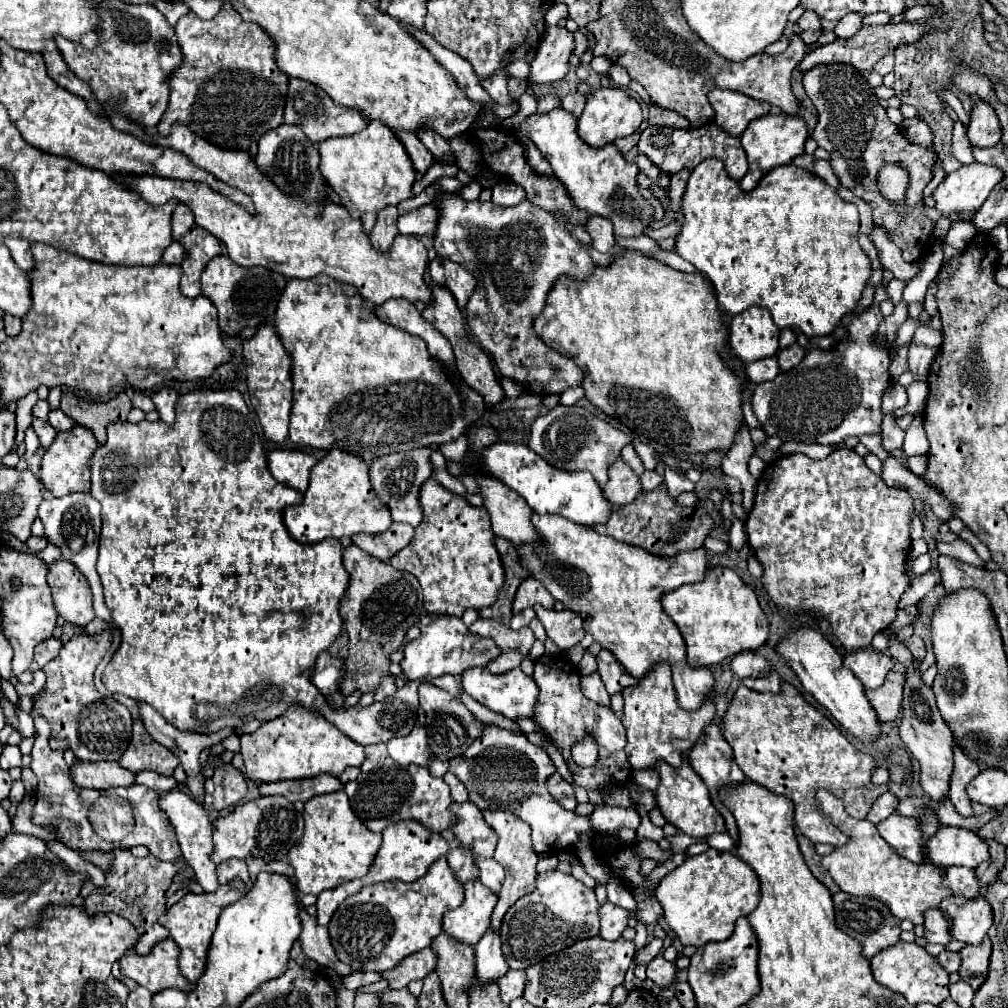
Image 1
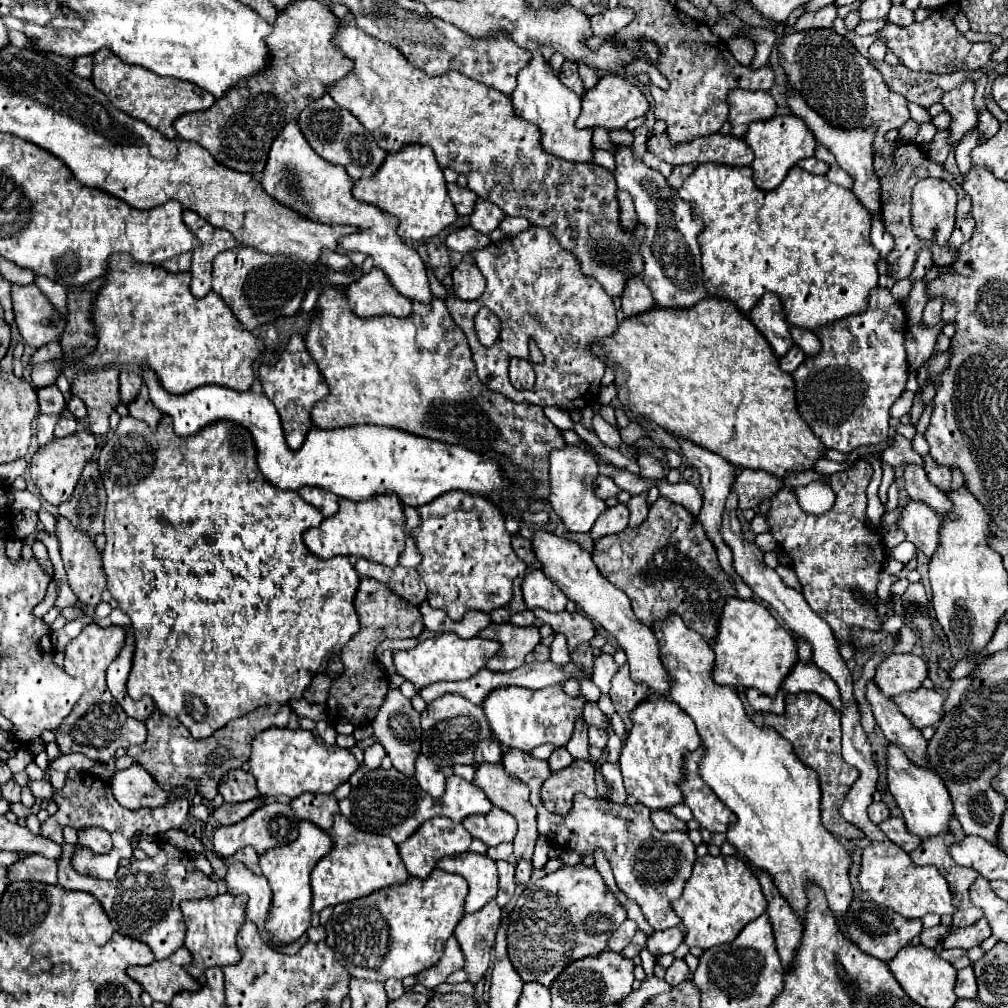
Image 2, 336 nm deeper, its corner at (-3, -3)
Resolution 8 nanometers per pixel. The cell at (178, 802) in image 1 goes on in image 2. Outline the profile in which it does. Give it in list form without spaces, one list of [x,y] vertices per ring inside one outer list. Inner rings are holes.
[[[236,861],[228,865],[228,873],[224,881],[226,881],[228,893],[232,895],[246,893],[250,897],[250,919],[256,923],[260,935],[268,939],[268,935],[262,929],[272,903],[272,889],[268,885],[268,879],[264,875],[254,875],[248,867],[244,867],[244,863]]]

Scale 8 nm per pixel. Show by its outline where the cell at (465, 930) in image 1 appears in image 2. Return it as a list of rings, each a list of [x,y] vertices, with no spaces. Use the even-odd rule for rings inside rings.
[[[466,851],[462,855],[444,857],[438,867],[450,873],[458,873],[468,881],[470,893],[464,903],[464,913],[480,911],[488,901],[496,897],[498,873],[496,863],[488,855],[476,855]]]

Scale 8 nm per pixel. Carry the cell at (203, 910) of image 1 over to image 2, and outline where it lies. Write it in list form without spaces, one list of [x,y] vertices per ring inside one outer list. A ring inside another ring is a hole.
[[[224,893],[210,899],[194,899],[180,903],[188,927],[184,947],[192,953],[192,963],[188,965],[188,969],[196,981],[204,983],[204,971],[212,965],[224,967],[224,965],[236,965],[236,961],[240,961],[240,953],[236,947],[236,933],[246,919],[244,911],[246,901],[248,899],[244,899],[244,895]]]

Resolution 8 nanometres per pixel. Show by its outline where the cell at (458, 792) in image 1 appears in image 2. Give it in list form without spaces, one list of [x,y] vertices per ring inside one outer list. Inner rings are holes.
[[[482,741],[474,753],[474,761],[476,765],[480,763],[498,763],[500,761],[500,755],[502,755],[502,749],[498,745],[498,741]]]

